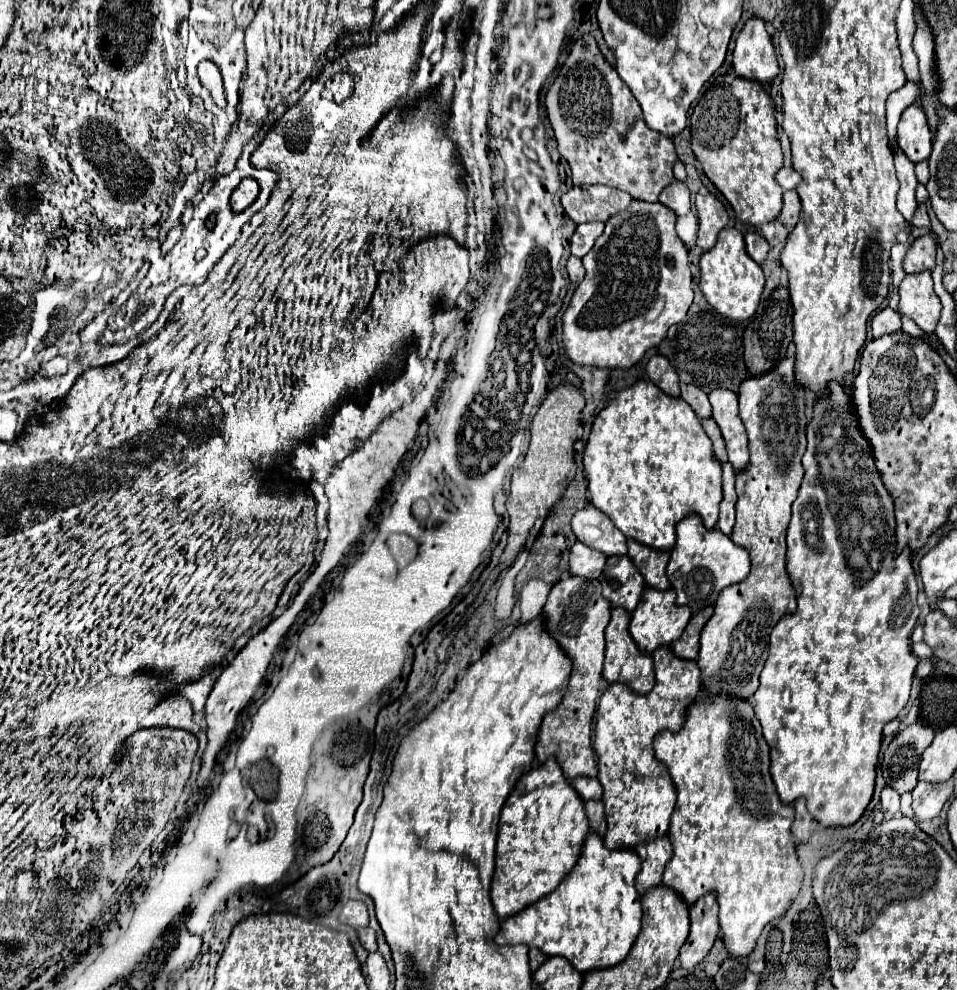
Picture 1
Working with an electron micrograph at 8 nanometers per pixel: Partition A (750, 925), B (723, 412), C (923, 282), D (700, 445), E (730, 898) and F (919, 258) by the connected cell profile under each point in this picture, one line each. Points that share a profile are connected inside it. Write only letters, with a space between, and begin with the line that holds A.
A E
B
C
D
F

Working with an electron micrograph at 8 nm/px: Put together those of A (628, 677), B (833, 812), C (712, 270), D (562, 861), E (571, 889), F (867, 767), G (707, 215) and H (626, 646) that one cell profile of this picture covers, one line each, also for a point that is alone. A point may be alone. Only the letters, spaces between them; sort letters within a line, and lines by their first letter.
A H
B F
C
D
E
G

